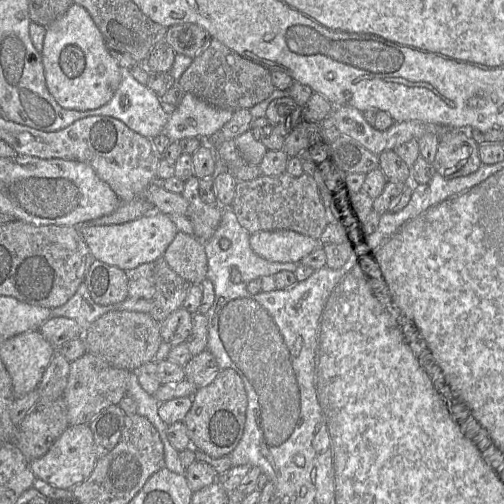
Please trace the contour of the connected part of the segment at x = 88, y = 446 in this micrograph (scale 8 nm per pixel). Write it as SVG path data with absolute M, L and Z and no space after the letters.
M89 424L70 425L44 456L30 463L30 468L36 478L51 486L72 490L90 476L98 458Z

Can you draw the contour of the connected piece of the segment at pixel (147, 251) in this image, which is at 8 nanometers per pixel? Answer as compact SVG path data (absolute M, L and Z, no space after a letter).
M152 212L133 221L117 225L79 226L79 230L96 260L131 272L138 266L162 258L166 249L178 233L176 225L168 215Z

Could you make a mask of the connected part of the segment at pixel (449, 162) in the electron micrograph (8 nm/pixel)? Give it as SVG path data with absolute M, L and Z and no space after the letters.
M450 130L439 139L432 164L444 178L469 175L482 165L479 144L472 138L469 130Z

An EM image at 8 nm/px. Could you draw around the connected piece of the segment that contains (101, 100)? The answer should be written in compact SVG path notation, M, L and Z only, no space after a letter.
M72 4L61 18L47 27L40 54L47 88L65 109L100 108L112 100L121 84L121 68L109 54L92 17L80 5Z

